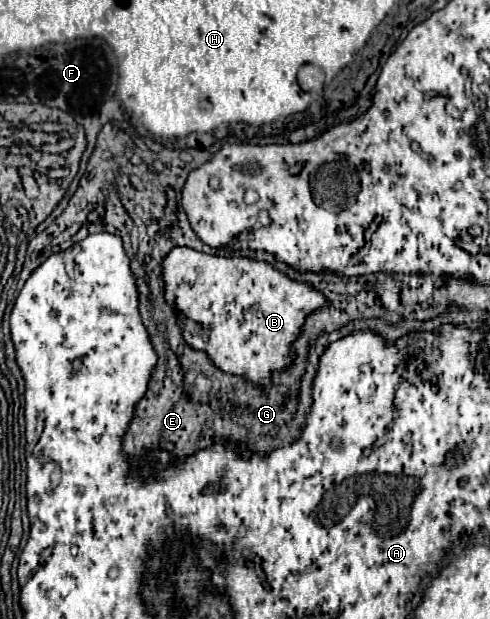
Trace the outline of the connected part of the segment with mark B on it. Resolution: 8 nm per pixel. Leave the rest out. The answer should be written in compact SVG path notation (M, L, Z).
M174 247L160 263L164 281L164 299L174 303L176 315L186 317L182 339L194 351L204 351L214 367L224 373L240 375L256 387L272 383L272 375L292 365L292 343L300 337L306 317L330 305L330 301L308 283L290 279L266 261L248 257L222 257L200 253L190 247Z

